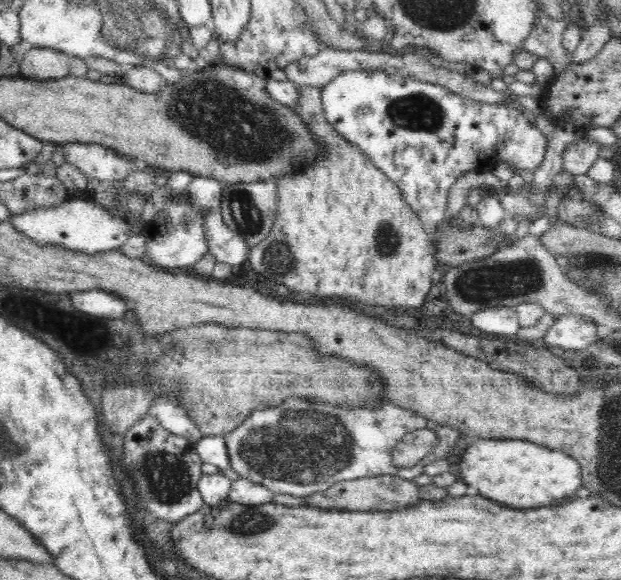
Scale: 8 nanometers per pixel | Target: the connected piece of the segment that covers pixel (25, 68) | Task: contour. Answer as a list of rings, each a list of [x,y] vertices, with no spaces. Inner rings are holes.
[[[29,48],[22,63],[16,64],[24,77],[36,81],[49,81],[69,76],[69,58],[54,50]]]

